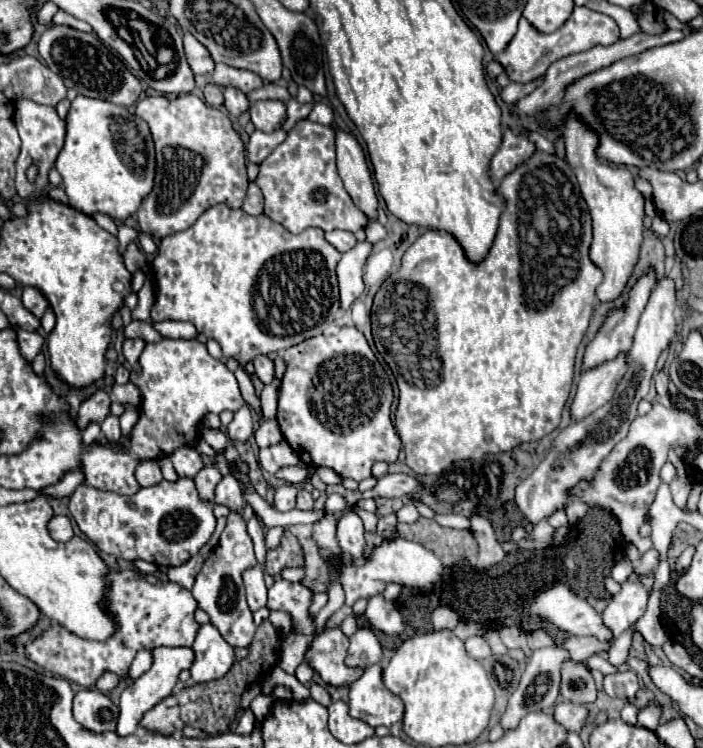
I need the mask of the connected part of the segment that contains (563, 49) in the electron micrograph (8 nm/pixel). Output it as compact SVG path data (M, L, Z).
M577 6L573 10L571 18L559 30L555 30L551 34L539 32L525 18L521 18L517 34L513 36L509 46L501 54L497 54L495 58L503 64L503 68L507 70L507 74L513 82L523 84L523 82L531 82L531 80L543 76L545 70L549 68L549 62L555 62L557 58L563 58L563 56L569 56L569 54L575 54L575 52L585 52L585 50L589 50L597 44L609 46L617 40L619 40L619 26L613 18L609 18L607 14L589 10L585 6Z

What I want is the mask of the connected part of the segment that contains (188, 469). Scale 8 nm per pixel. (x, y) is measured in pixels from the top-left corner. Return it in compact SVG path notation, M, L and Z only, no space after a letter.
M179 448L169 458L181 478L195 478L197 472L205 466L195 448Z

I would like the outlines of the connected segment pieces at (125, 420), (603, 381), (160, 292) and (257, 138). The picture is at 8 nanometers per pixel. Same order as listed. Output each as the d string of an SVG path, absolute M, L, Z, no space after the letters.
M125 404L123 408L125 408L125 410L123 410L123 414L119 416L119 422L121 422L121 432L127 436L129 430L135 426L135 422L137 422L137 418L139 418L139 408L133 406L133 404Z
M627 352L617 354L617 358L603 362L601 366L585 370L577 384L577 394L571 404L571 418L581 420L589 416L593 410L601 408L605 402L609 402L625 372L627 372Z
M217 204L213 208L209 208L207 212L203 212L199 216L199 220L183 230L183 232L177 232L173 236L167 236L161 240L161 246L159 246L159 254L157 258L153 260L153 276L155 276L155 290L157 290L157 298L155 298L155 304L151 308L151 320L153 322L163 322L163 320L183 320L183 322L191 322L195 324L197 332L207 336L207 338L213 338L219 342L221 350L223 350L223 356L225 358L235 358L241 366L245 366L247 362L251 362L257 354L269 354L269 352L277 352L279 348L289 348L289 346L295 346L307 338L313 338L317 334L321 334L337 316L337 310L339 310L339 286L337 286L337 276L335 276L335 266L341 258L341 252L337 252L335 246L331 246L325 236L323 236L323 230L321 228L307 228L303 230L299 236L293 236L289 234L281 224L275 224L269 216L261 214L261 216L251 216L243 210L233 210L225 204Z
M281 128L275 132L269 132L269 134L255 130L249 138L249 144L247 144L249 162L261 164L283 140L285 140L285 130L281 130Z

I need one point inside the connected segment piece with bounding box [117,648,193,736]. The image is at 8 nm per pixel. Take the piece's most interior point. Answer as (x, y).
(142, 694)

